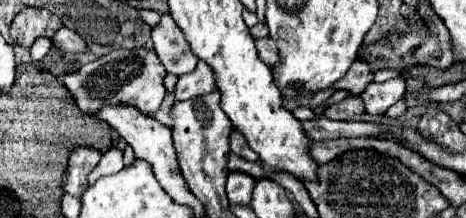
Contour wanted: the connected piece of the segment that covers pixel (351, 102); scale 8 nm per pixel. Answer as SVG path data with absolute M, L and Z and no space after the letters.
M349 96L345 100L341 100L339 104L333 104L325 110L325 116L331 120L351 120L355 114L363 114L363 102L359 96Z

